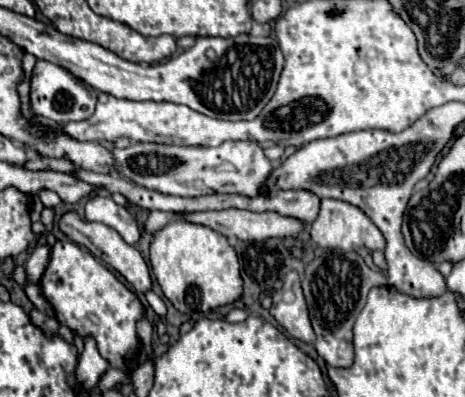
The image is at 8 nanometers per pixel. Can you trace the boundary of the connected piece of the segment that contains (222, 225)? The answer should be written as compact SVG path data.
M218 210L218 212L190 212L178 214L178 218L208 226L222 236L234 236L238 240L268 240L286 238L304 230L300 220L280 216L278 212L252 212L252 210Z

